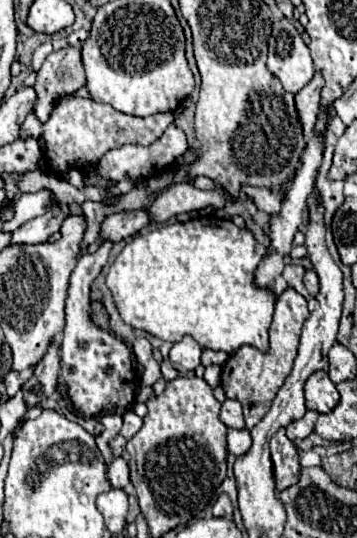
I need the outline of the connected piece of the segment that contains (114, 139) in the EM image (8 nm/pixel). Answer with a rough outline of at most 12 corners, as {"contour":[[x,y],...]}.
{"contour":[[67,95],[21,137],[47,141],[51,169],[99,163],[125,143],[151,145],[173,111],[121,115]]}

